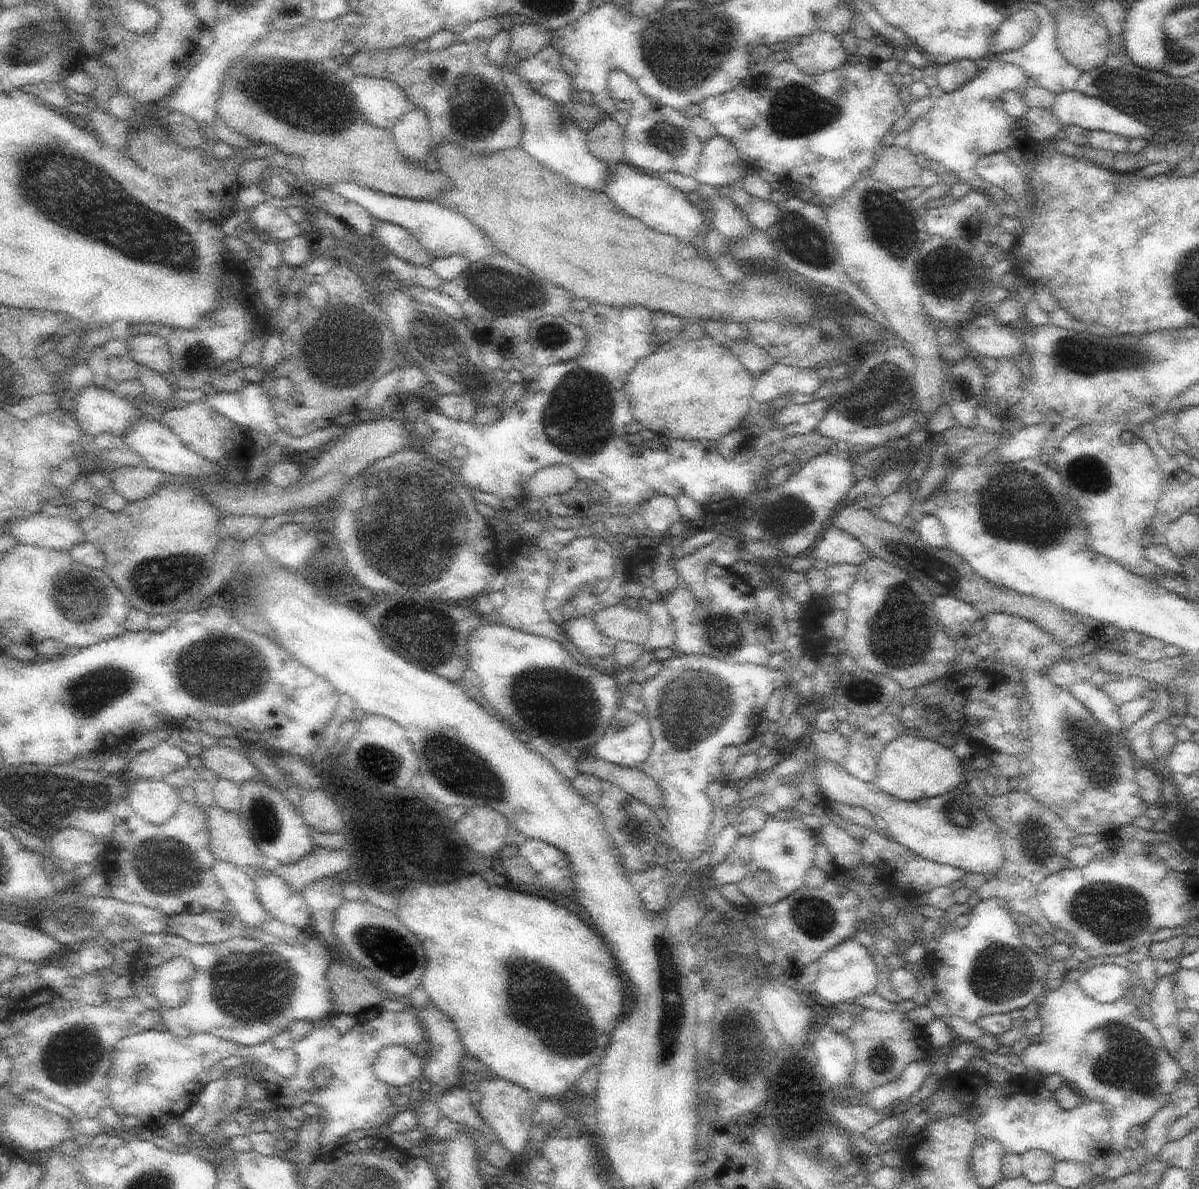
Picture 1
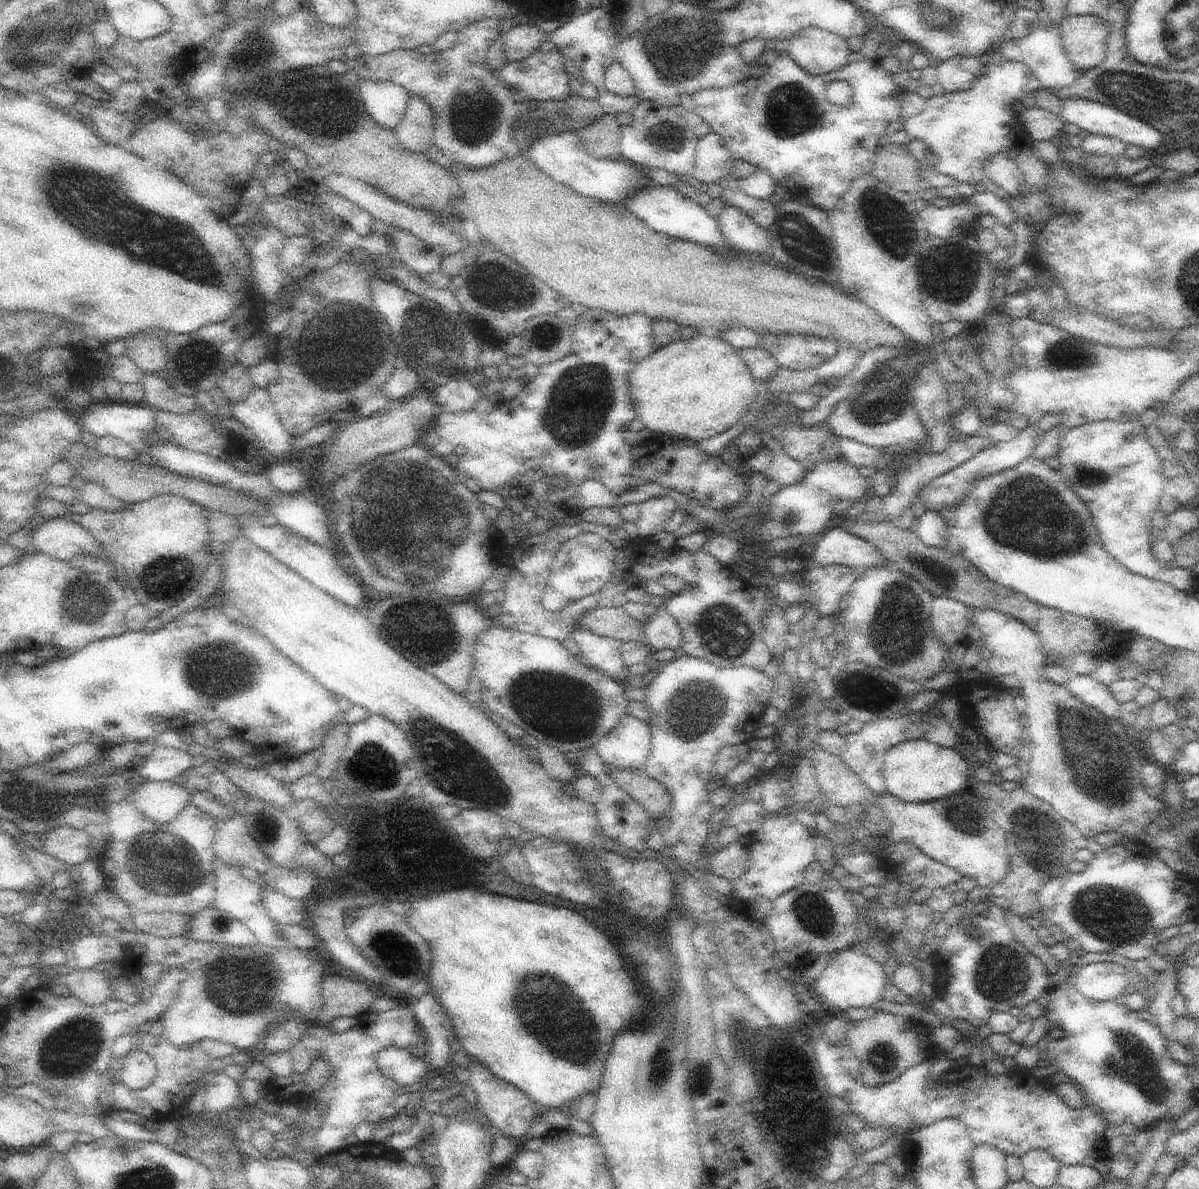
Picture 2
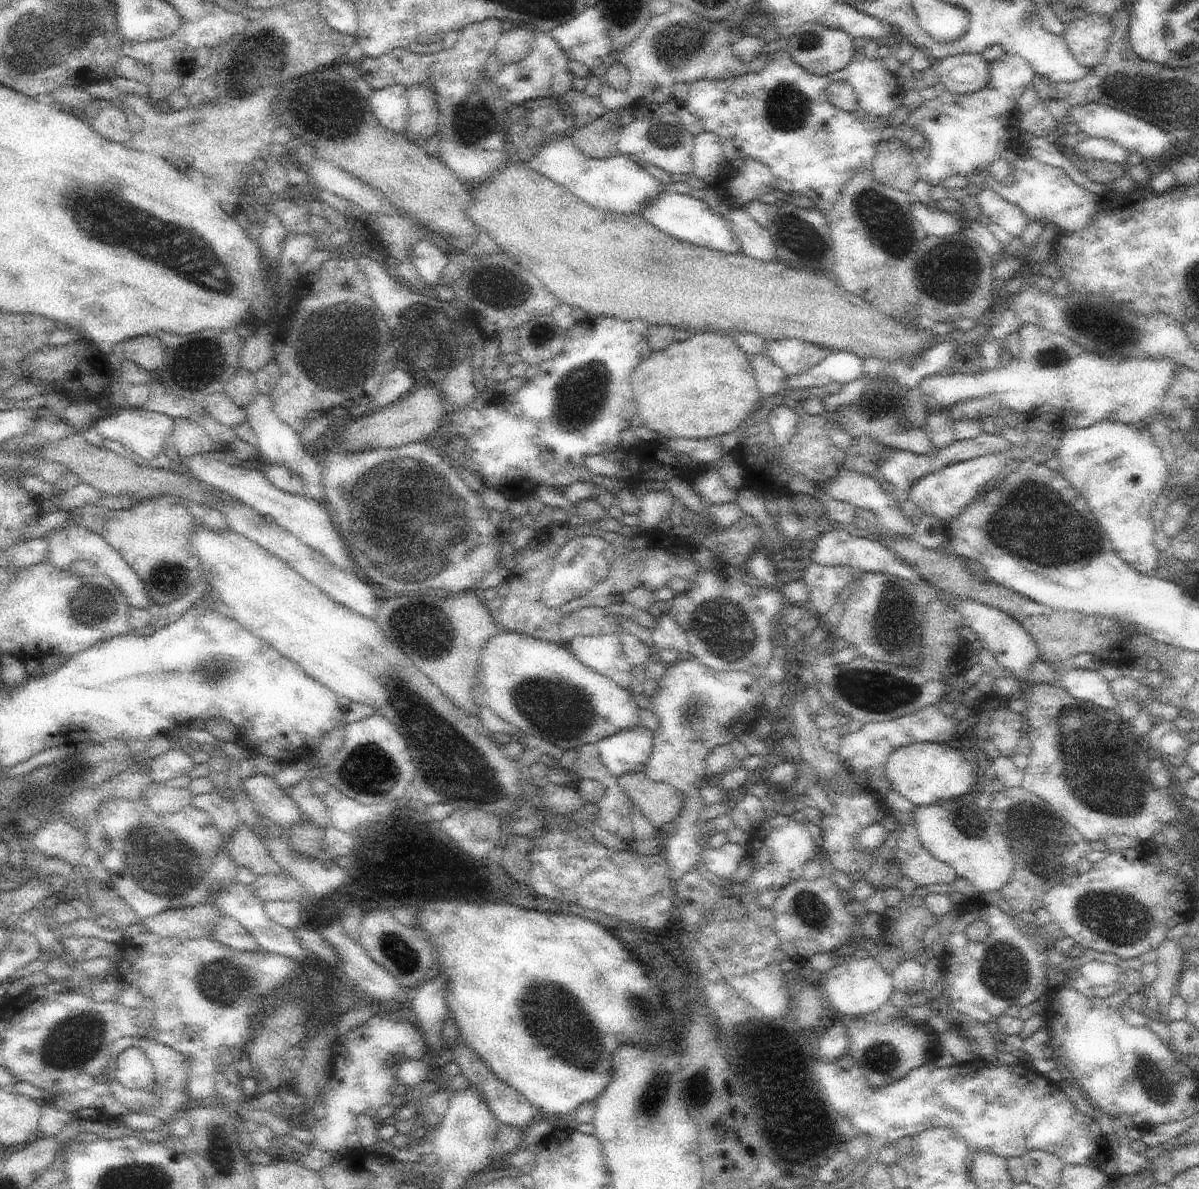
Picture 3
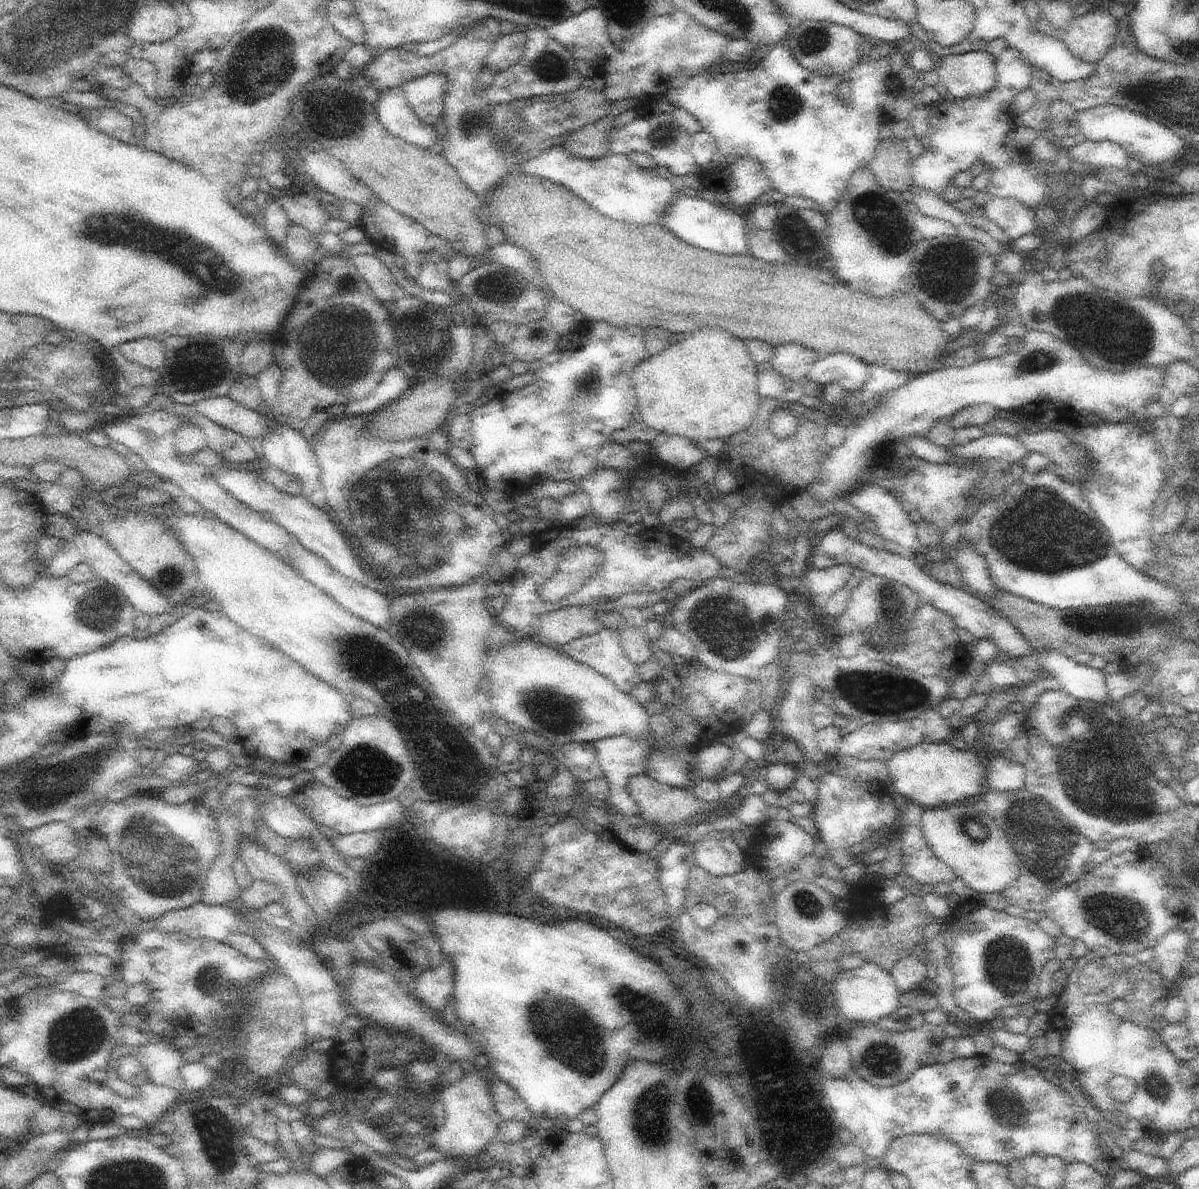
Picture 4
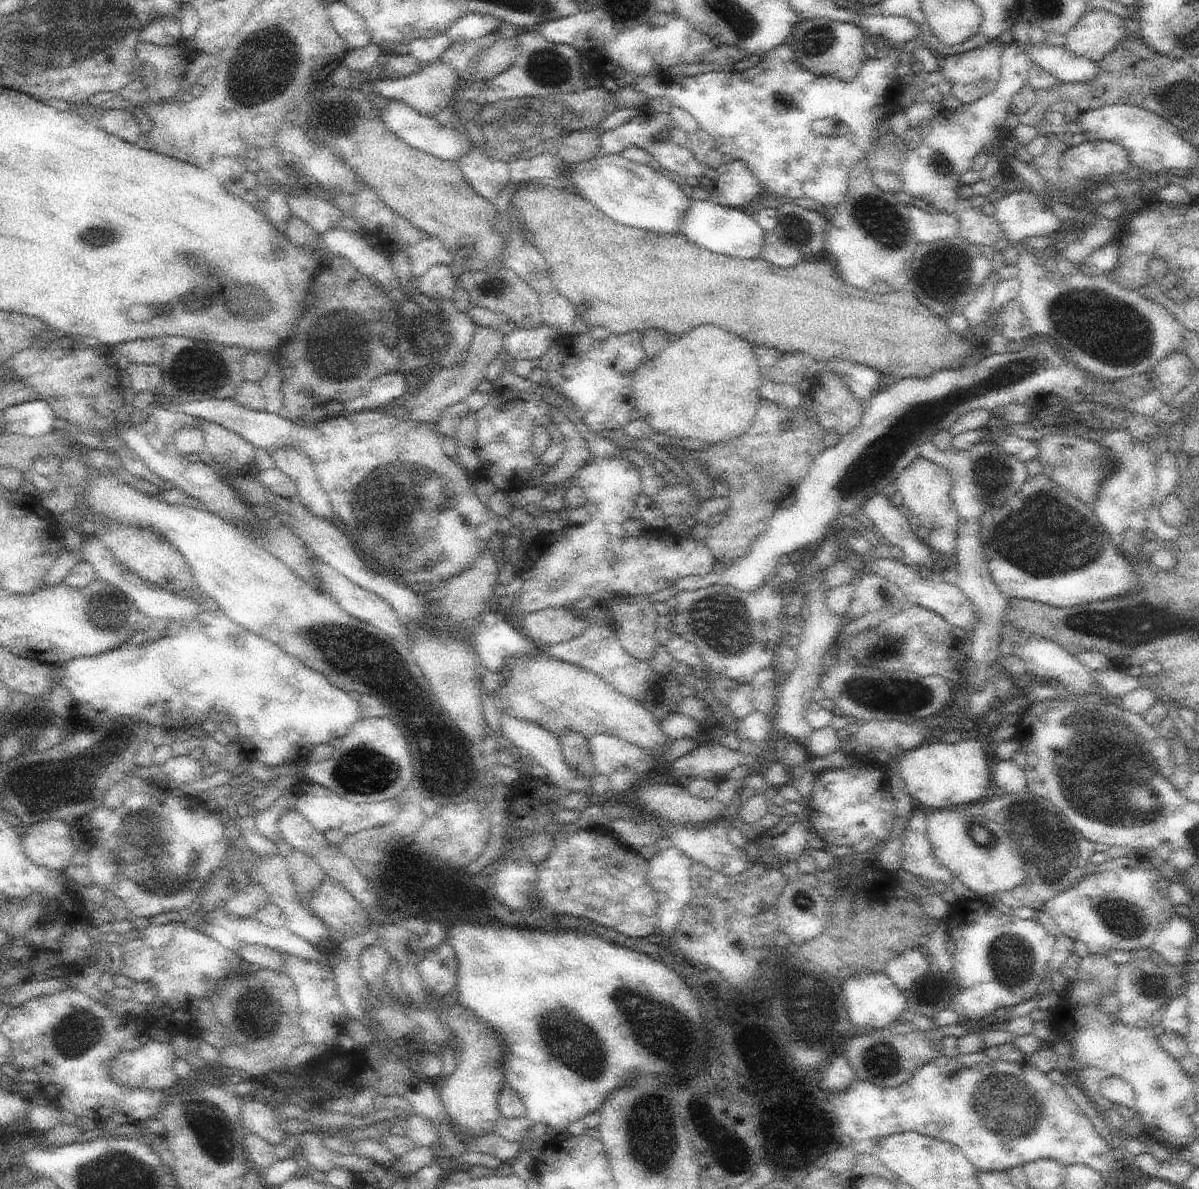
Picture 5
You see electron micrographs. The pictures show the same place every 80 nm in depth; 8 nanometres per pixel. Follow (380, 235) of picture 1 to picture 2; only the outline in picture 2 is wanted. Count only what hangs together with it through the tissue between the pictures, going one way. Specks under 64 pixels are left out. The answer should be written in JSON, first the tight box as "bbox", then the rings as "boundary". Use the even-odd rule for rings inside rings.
{"bbox":[391,229,443,274],"boundary":[[[396,229],[391,234],[399,259],[418,274],[437,271],[443,263],[443,256],[432,250],[417,236],[404,229]]]}

